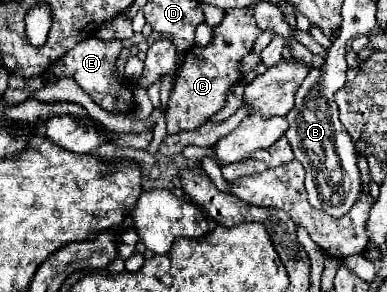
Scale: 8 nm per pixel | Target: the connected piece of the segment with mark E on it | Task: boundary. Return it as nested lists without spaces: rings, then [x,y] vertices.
[[[87,38],[87,42],[79,42],[73,50],[69,50],[59,62],[53,64],[53,68],[49,68],[55,76],[71,76],[75,78],[75,82],[105,110],[109,112],[119,112],[119,114],[129,114],[135,104],[133,104],[133,96],[129,92],[127,86],[117,84],[113,78],[113,70],[115,70],[115,60],[119,56],[123,48],[123,42],[117,38],[111,40],[101,40],[101,38]]]

